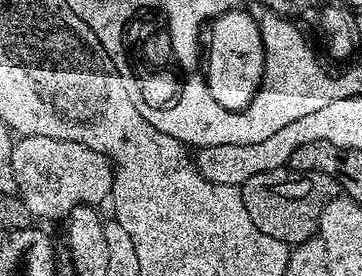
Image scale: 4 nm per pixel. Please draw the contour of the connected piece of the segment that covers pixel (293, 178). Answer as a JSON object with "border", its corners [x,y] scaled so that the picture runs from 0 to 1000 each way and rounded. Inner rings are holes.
{"border":[[[776,609],[691,638],[691,652],[660,678],[660,696],[669,739],[680,739],[680,768],[691,768],[691,797],[702,797],[702,826],[804,899],[848,862],[876,859],[890,768],[909,725],[942,699],[942,685],[909,630]]]}

